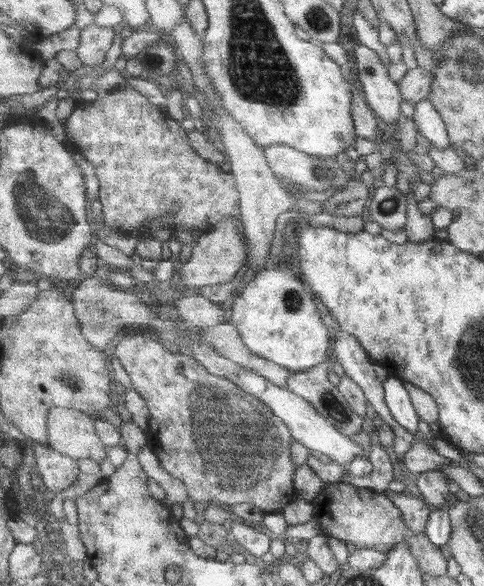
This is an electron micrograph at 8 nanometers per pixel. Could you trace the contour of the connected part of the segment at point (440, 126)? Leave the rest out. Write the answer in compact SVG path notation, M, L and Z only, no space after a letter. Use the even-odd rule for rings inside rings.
M423 99L416 102L413 108L411 120L414 122L418 134L426 138L427 142L430 142L430 146L439 150L449 147L451 144L448 141L444 122L433 105L427 99Z

